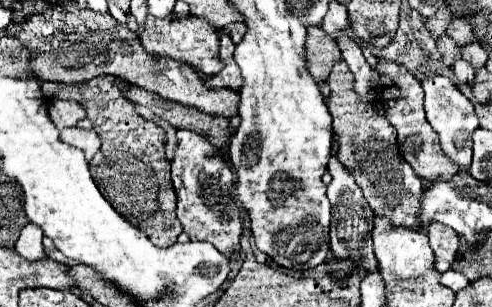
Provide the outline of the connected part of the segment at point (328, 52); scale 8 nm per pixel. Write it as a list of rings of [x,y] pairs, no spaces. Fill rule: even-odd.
[[[310,27],[308,39],[306,39],[306,49],[308,49],[308,69],[316,81],[322,81],[330,75],[330,69],[334,63],[340,61],[340,49],[334,37],[326,35],[320,27]]]

